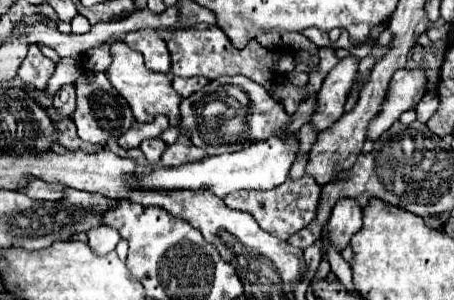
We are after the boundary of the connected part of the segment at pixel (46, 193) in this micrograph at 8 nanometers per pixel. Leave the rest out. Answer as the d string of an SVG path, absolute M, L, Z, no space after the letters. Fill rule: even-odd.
M29 179L29 183L25 185L23 191L31 199L57 201L57 199L61 199L61 189L63 189L61 183L47 183L47 181L41 181L41 179Z

